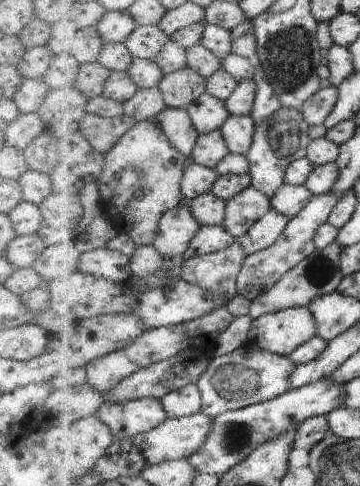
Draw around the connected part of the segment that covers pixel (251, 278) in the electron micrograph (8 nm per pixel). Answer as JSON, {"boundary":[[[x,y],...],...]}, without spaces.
{"boundary":[[[331,192],[314,196],[314,200],[297,217],[291,220],[286,232],[283,233],[275,245],[265,251],[248,256],[238,279],[239,293],[243,297],[251,299],[251,301],[263,297],[263,293],[271,291],[282,280],[282,277],[285,277],[293,268],[297,268],[299,264],[302,264],[307,257],[311,257],[319,249],[317,243],[315,243],[319,229],[330,221],[335,205],[343,197],[344,195],[335,195],[335,193]]]}

